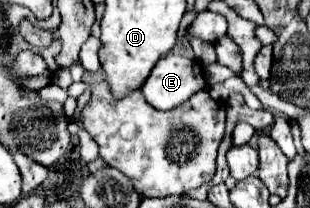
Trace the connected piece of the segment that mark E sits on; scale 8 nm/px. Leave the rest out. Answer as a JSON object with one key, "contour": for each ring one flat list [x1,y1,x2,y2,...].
{"contour":[[167,53,155,63,141,91,151,107,157,111,169,111,205,87,207,83,203,79,203,67,199,61,191,61,177,53]]}

